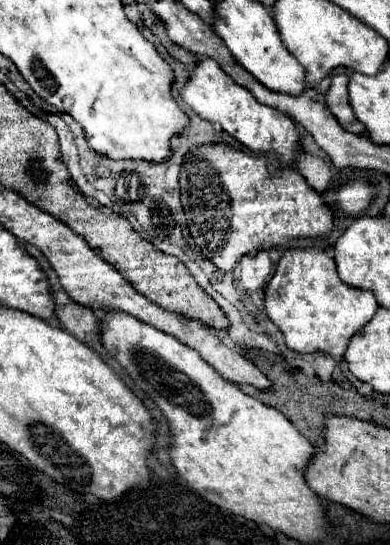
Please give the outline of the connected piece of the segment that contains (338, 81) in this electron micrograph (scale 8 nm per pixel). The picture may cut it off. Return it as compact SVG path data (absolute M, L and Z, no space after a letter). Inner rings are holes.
M346 74L334 76L328 92L324 94L326 104L346 130L356 132L356 134L364 134L366 126L354 116L354 110L352 110L350 100L348 100L348 88L346 86L348 86L348 76Z

